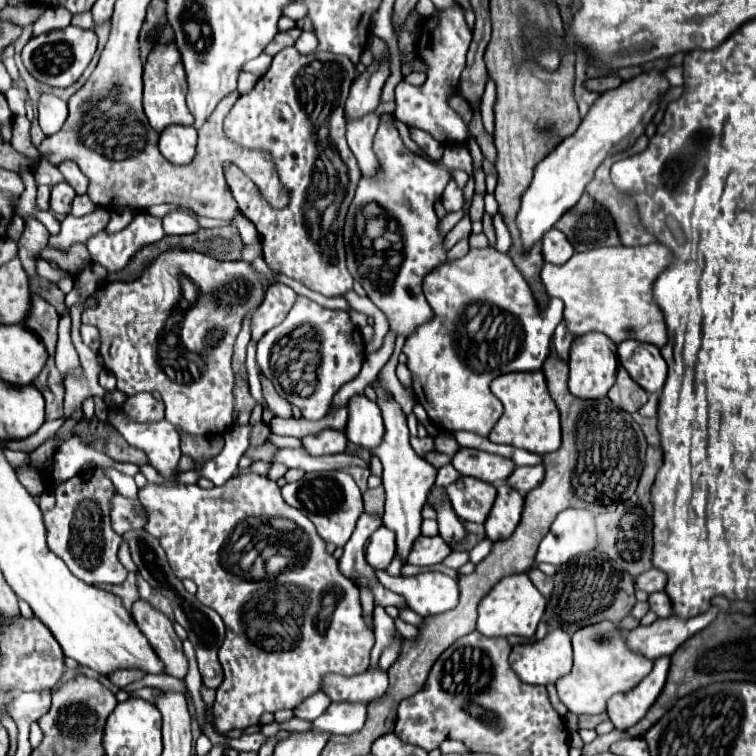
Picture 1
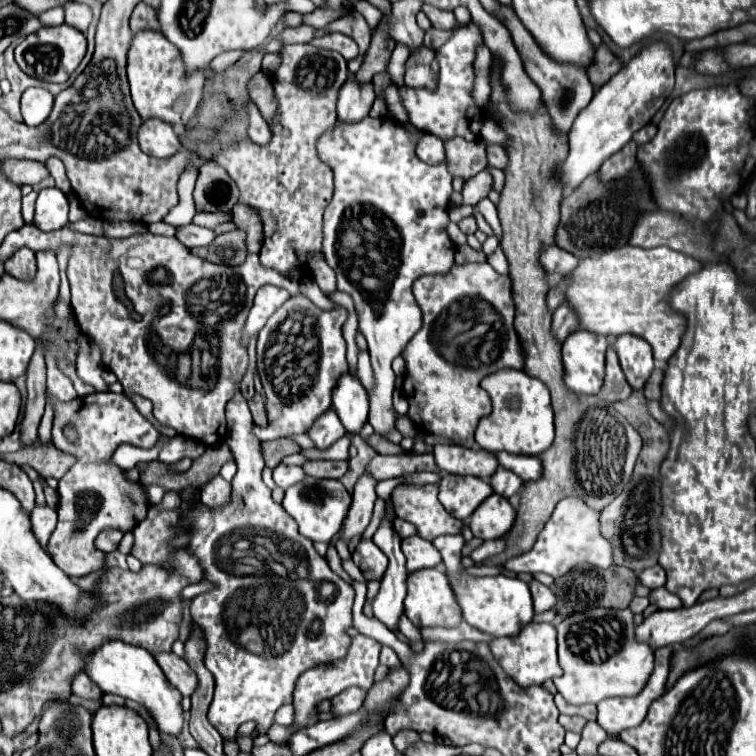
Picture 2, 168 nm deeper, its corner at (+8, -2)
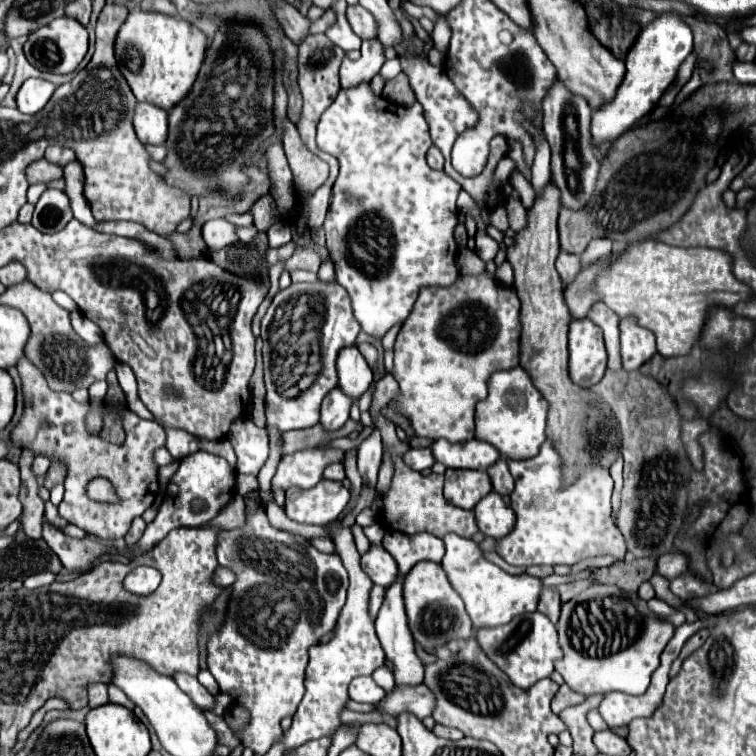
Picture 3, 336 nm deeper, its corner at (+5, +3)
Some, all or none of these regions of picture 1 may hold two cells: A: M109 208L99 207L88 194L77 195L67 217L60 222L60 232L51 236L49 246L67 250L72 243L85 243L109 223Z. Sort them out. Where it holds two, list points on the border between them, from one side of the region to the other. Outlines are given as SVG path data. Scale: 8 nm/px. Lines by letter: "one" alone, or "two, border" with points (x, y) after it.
A: two, border (99, 207), (84, 216), (69, 214)

